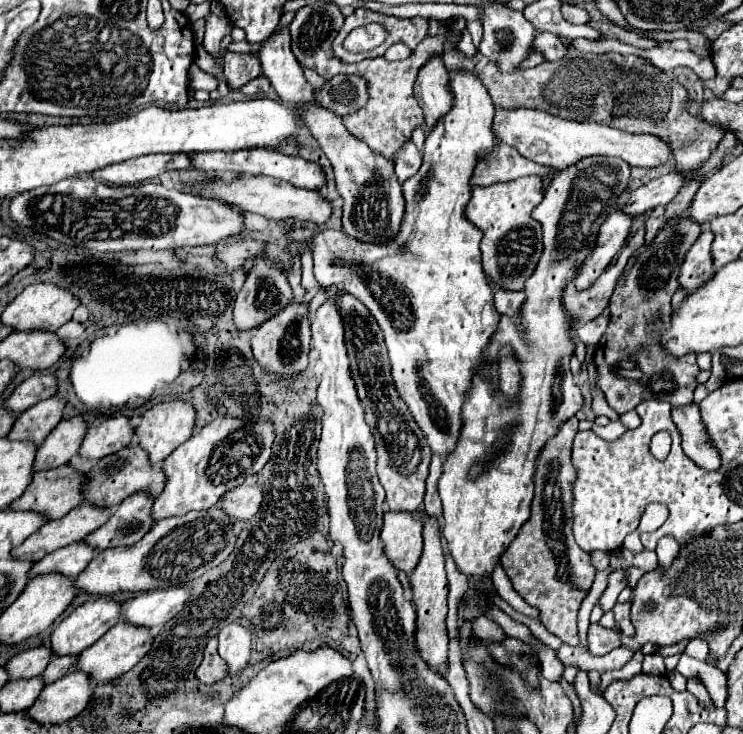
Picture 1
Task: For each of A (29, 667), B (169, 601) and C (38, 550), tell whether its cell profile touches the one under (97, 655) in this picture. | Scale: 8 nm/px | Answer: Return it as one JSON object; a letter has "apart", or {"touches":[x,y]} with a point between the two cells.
{"A":"apart","B":{"touches":[135,623]},"C":"apart"}

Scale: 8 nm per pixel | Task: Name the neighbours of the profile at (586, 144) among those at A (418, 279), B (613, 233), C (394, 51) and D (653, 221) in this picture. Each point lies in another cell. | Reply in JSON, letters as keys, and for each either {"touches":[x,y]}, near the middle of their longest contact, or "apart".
{"A":{"touches":[491,124]},"B":"apart","C":"apart","D":"apart"}

